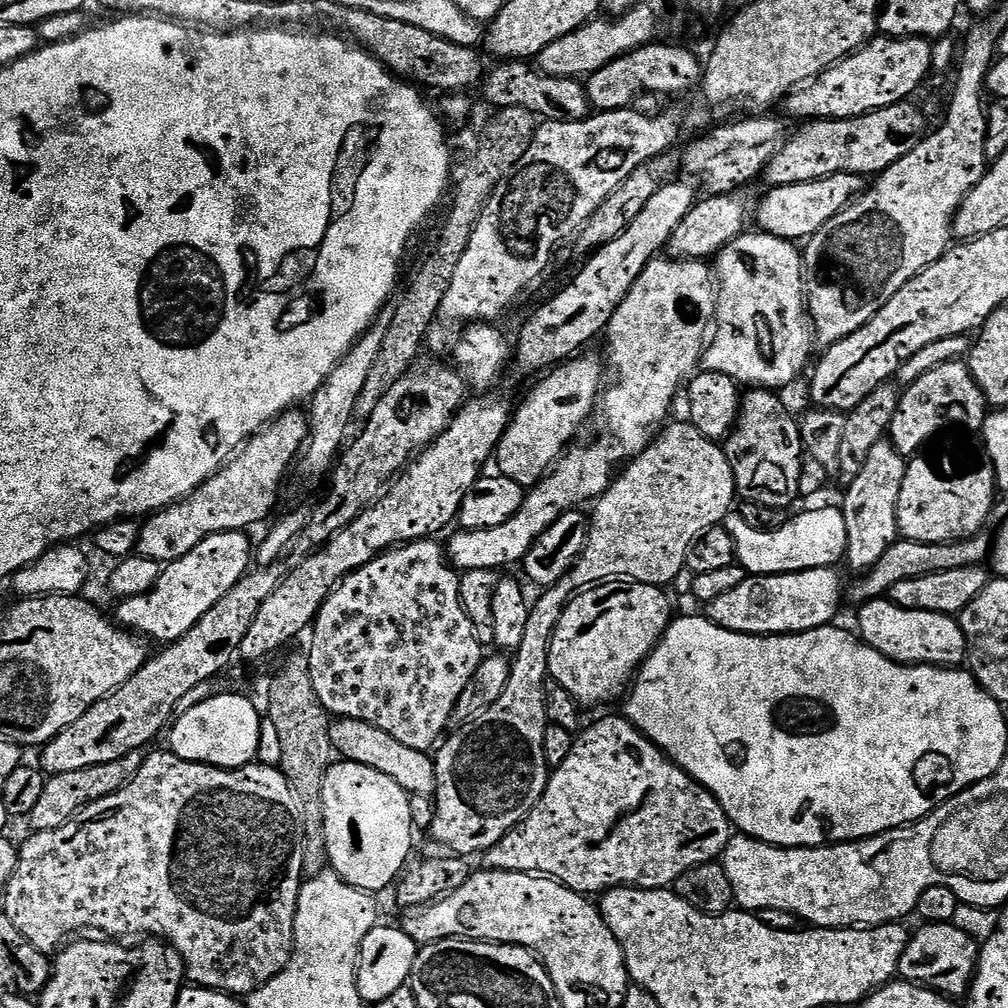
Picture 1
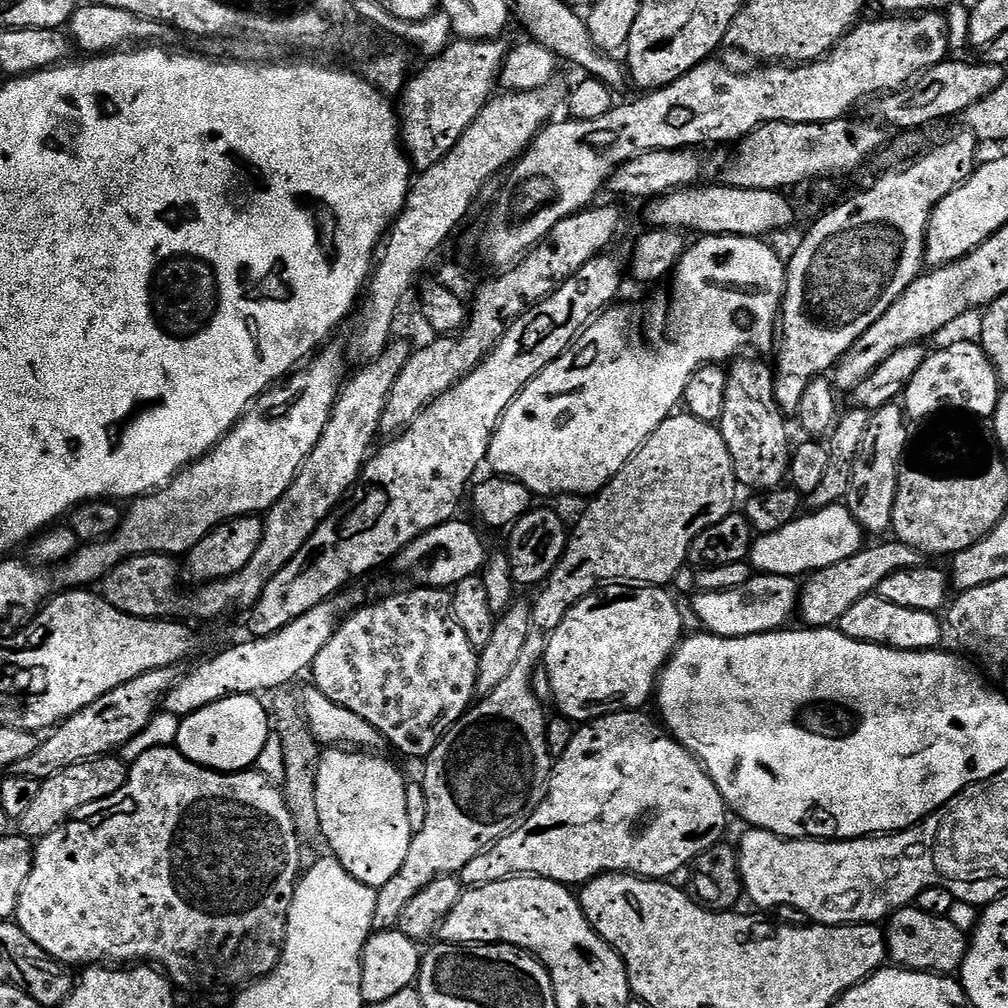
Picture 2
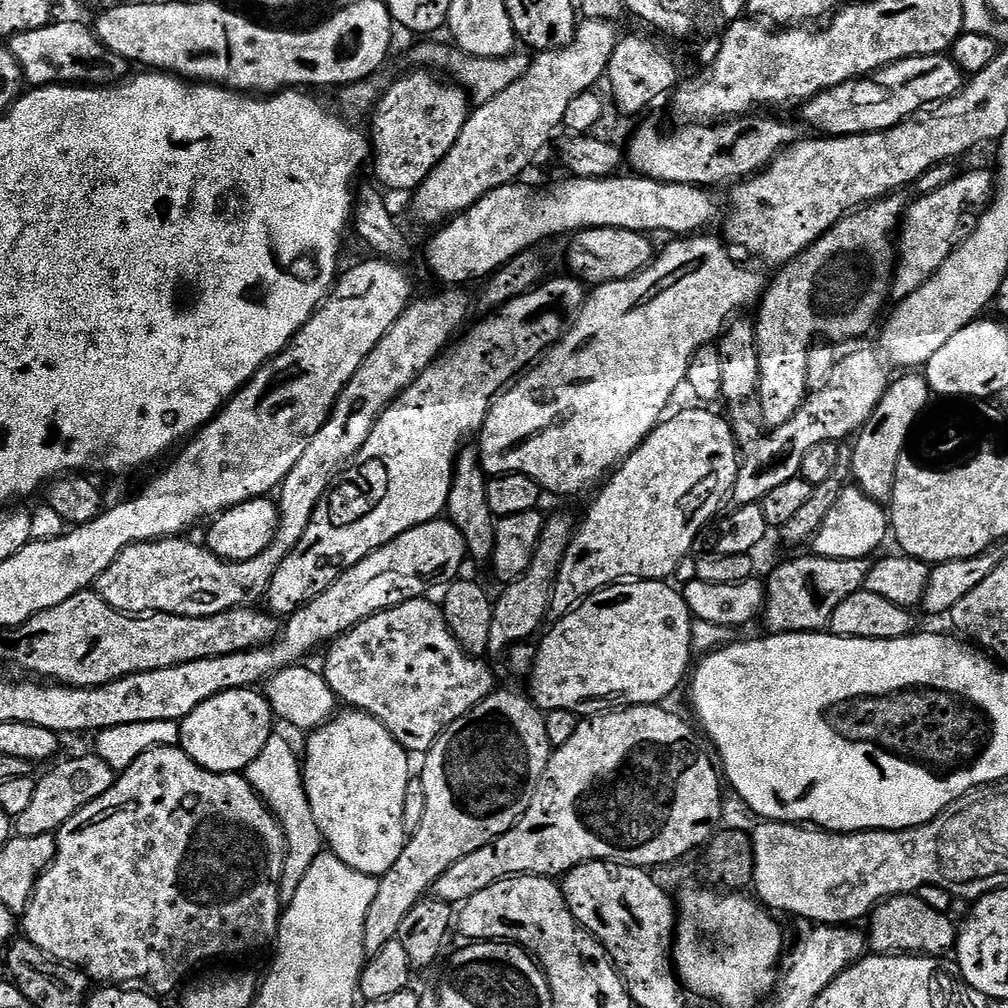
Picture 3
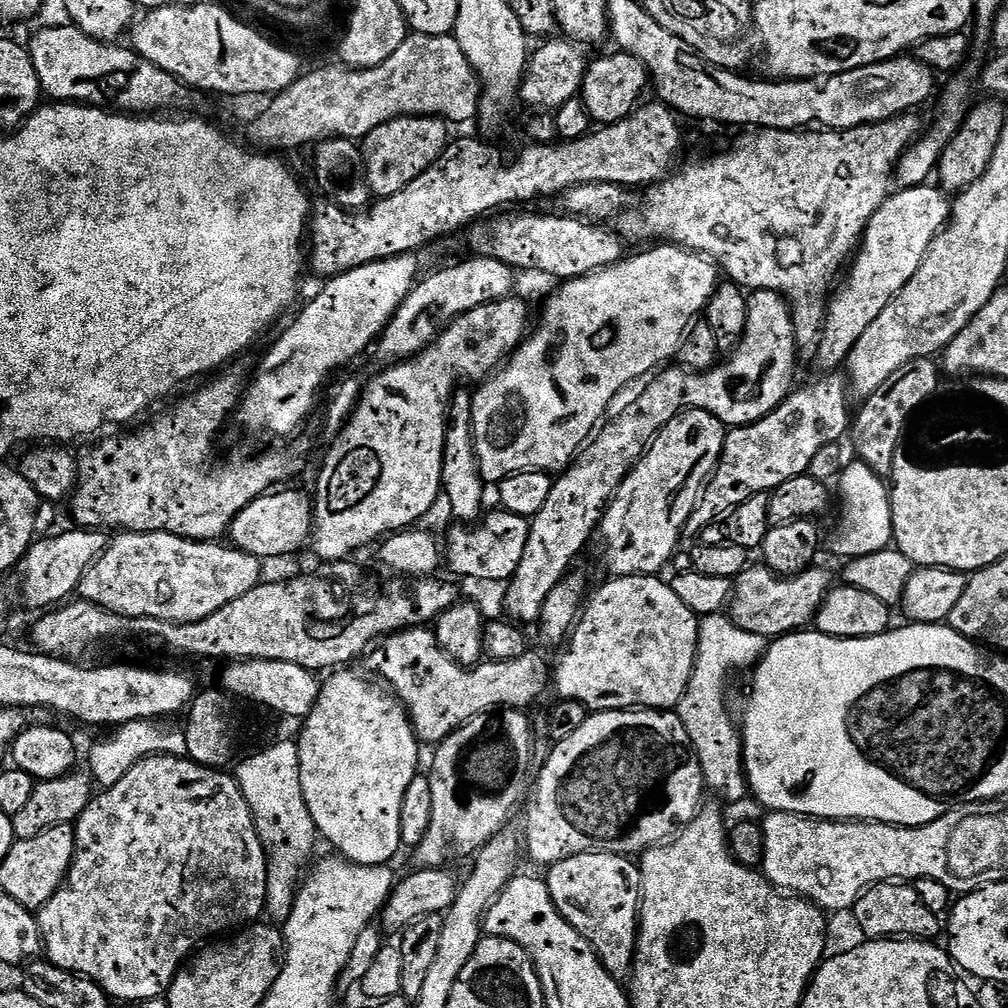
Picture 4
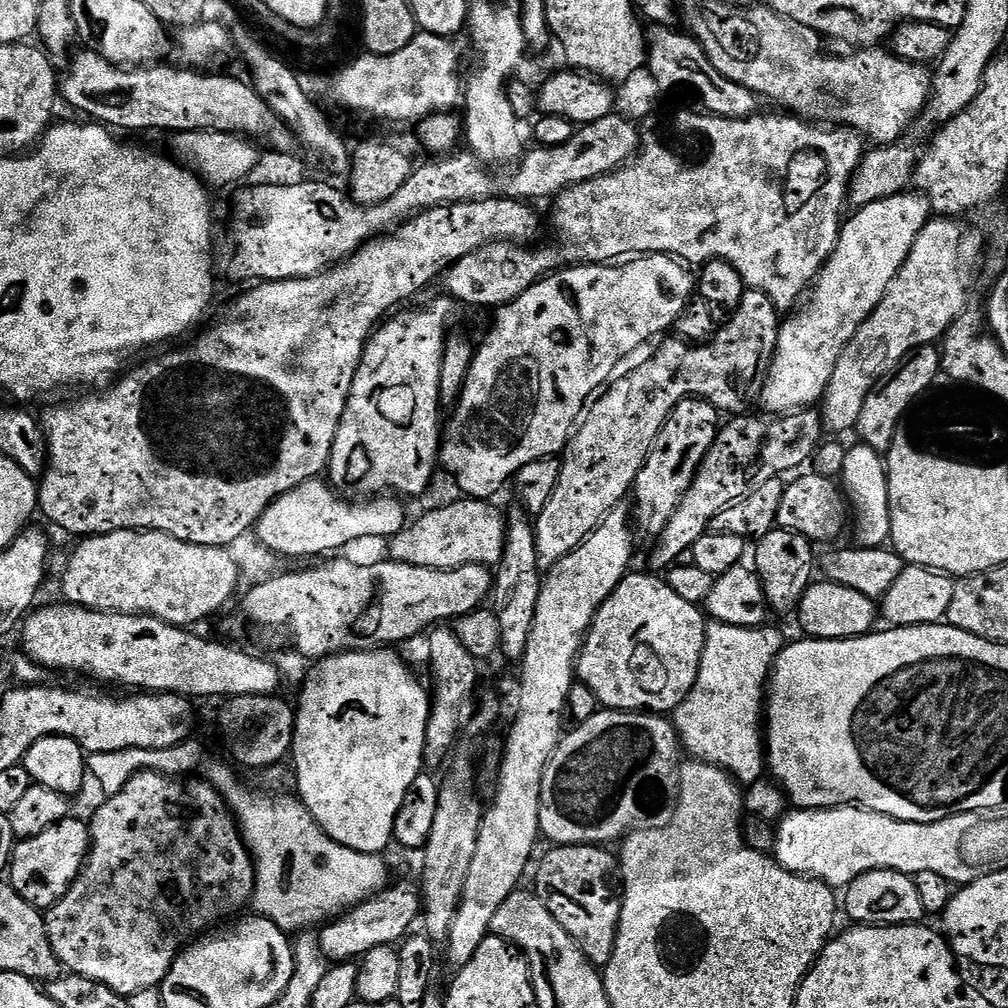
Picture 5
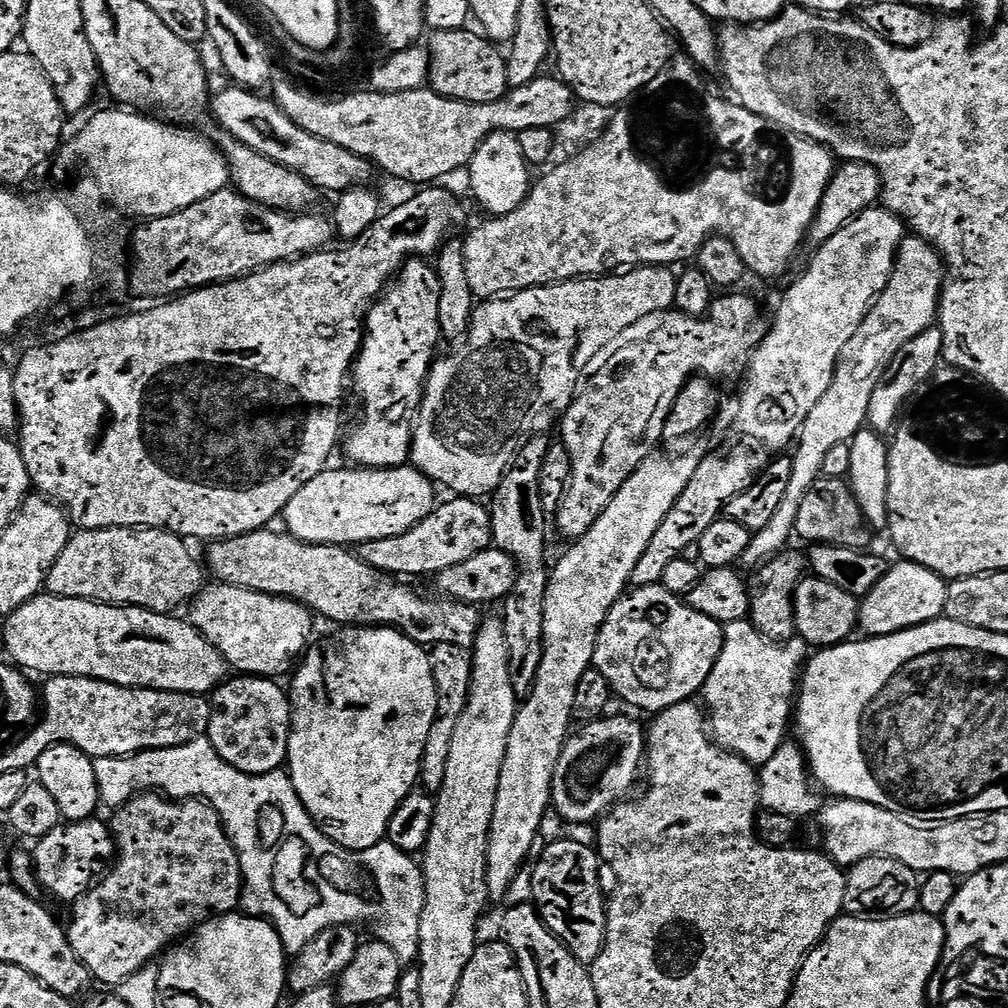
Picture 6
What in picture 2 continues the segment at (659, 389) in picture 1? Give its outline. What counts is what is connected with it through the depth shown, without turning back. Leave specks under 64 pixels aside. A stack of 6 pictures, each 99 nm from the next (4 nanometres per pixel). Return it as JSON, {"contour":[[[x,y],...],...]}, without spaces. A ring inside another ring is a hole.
{"contour":[[[453,518],[445,524],[434,526],[426,534],[414,538],[395,557],[394,564],[397,564],[404,572],[413,576],[415,583],[430,588],[443,588],[451,590],[456,587],[462,578],[479,576],[484,570],[484,564],[490,555],[489,549],[484,549],[484,540],[461,518]]]}

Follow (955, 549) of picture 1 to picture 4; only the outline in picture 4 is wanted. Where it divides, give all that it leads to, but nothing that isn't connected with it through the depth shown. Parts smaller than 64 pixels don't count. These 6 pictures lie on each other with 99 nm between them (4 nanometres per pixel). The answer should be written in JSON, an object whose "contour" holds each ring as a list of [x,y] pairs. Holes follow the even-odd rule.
{"contour":[[[750,566],[743,574],[736,577],[732,585],[730,617],[733,623],[742,630],[769,638],[789,636],[792,632],[807,629],[815,621],[816,612],[834,587],[831,574],[826,569],[820,568],[821,566],[813,566],[807,568],[805,572],[798,573],[797,576],[779,576],[777,572],[770,571],[766,566],[759,567]]]}

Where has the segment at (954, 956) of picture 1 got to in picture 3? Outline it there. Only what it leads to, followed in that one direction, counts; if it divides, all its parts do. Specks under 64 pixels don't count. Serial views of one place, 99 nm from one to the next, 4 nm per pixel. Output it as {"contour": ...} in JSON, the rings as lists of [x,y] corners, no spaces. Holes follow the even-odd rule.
{"contour":[[[919,894],[891,896],[889,900],[881,900],[867,917],[867,924],[866,944],[876,954],[911,954],[940,958],[951,953],[956,946],[957,921],[949,917],[947,912],[939,912],[934,910],[934,906],[926,906]]]}

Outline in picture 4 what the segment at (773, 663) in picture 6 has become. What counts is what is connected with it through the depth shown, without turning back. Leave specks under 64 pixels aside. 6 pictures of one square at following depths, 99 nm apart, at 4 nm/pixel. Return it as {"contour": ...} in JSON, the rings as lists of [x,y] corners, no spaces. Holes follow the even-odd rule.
{"contour":[[[725,613],[701,617],[695,670],[674,709],[698,754],[705,785],[711,791],[714,789],[728,804],[747,799],[750,789],[744,773],[743,737],[726,710],[726,690],[730,676],[744,670],[751,671],[764,656],[770,640],[767,636],[761,640],[750,640],[759,636],[742,630]]]}

